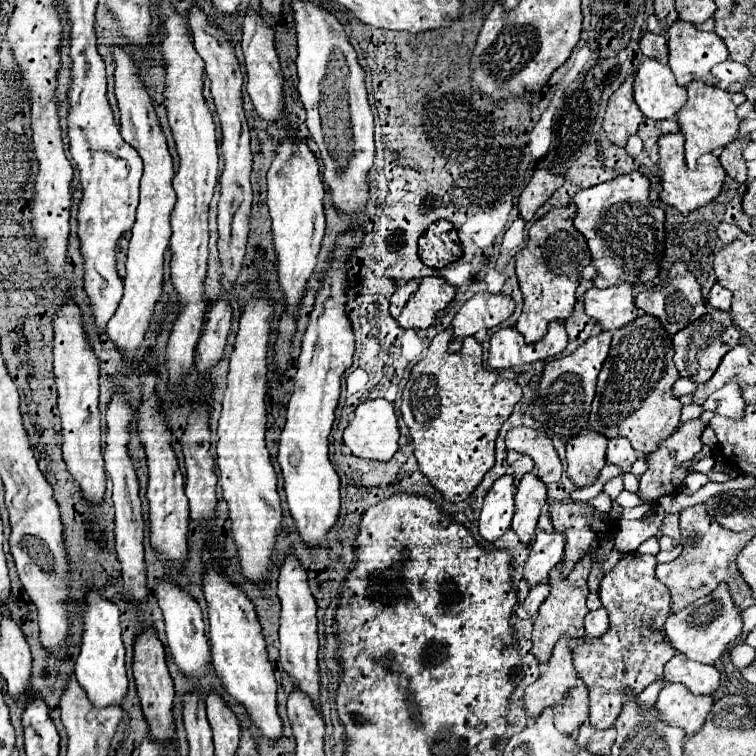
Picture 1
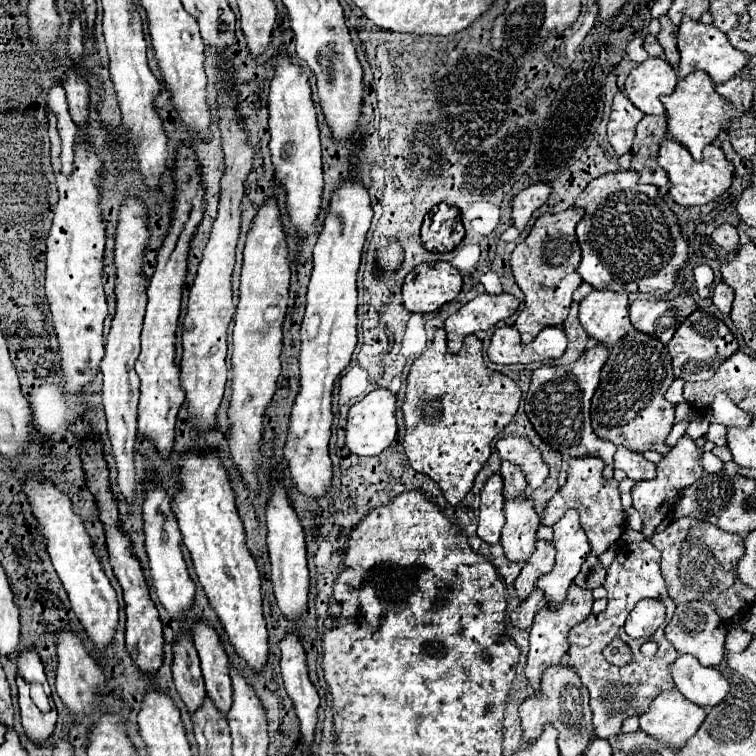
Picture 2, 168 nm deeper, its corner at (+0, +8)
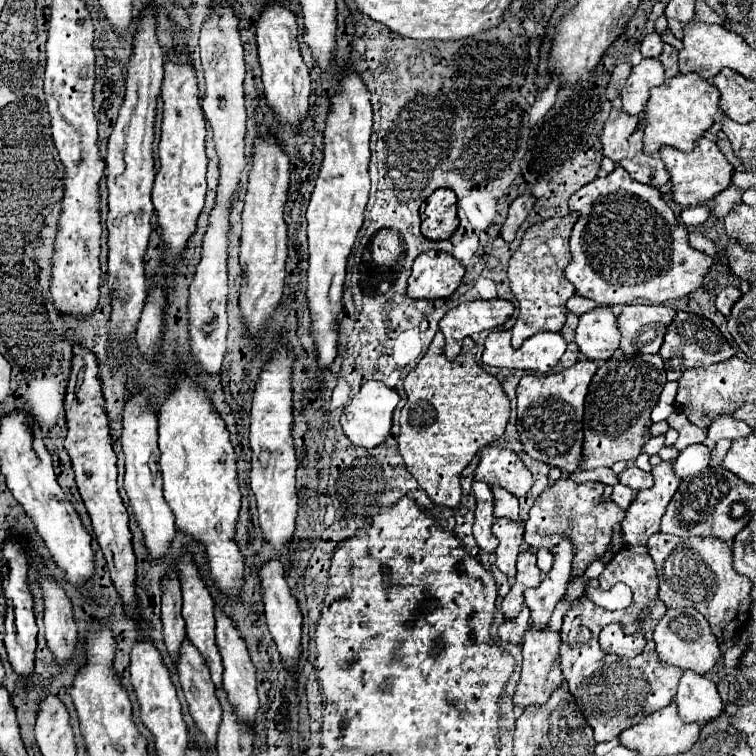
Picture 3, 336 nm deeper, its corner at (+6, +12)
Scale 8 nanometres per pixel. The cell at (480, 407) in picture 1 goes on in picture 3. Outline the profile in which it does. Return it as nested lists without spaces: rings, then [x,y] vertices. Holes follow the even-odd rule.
[[[438,331],[427,350],[427,354],[421,358],[421,362],[407,374],[403,380],[405,392],[407,392],[407,404],[401,410],[401,434],[399,434],[399,452],[403,456],[405,468],[411,472],[411,476],[421,484],[421,488],[429,494],[429,498],[437,506],[455,508],[461,500],[461,472],[463,468],[473,460],[473,456],[487,444],[499,440],[505,432],[507,420],[509,420],[509,398],[503,392],[499,380],[491,374],[487,374],[477,364],[477,344],[473,338],[463,340],[461,354],[449,362],[444,354],[444,336]]]

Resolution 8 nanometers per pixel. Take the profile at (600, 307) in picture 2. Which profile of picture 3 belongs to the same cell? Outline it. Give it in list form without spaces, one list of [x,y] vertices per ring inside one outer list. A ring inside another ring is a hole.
[[[595,308],[595,312],[587,312],[585,316],[581,316],[575,338],[579,352],[587,360],[611,360],[621,340],[617,318],[611,308]]]

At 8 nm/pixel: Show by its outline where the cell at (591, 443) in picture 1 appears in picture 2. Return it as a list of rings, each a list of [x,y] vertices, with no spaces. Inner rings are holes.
[[[577,456],[567,460],[567,484],[559,488],[559,492],[549,500],[545,512],[543,512],[543,524],[553,526],[563,512],[569,508],[579,510],[581,514],[581,526],[587,532],[589,544],[591,544],[591,554],[599,556],[603,554],[615,540],[621,538],[625,530],[625,512],[621,508],[621,496],[617,492],[615,482],[605,482],[603,480],[603,460],[599,456]]]

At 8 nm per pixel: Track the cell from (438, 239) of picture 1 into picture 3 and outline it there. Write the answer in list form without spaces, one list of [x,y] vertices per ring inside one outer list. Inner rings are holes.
[[[449,188],[435,190],[421,204],[421,232],[429,240],[447,240],[459,226],[457,196]]]

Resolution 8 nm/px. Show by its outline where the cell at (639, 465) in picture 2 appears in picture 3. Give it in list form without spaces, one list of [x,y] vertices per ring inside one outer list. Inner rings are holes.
[[[631,464],[625,472],[619,474],[619,482],[627,488],[631,488],[633,492],[641,492],[653,486],[653,474],[651,472],[643,472],[639,470],[635,464]]]

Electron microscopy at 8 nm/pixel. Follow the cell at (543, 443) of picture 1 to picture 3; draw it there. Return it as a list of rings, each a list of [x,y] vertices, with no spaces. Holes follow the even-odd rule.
[[[497,446],[483,448],[475,470],[475,480],[481,480],[491,488],[505,488],[517,498],[525,496],[533,486],[531,472],[525,468],[521,458],[513,450],[503,450]]]

